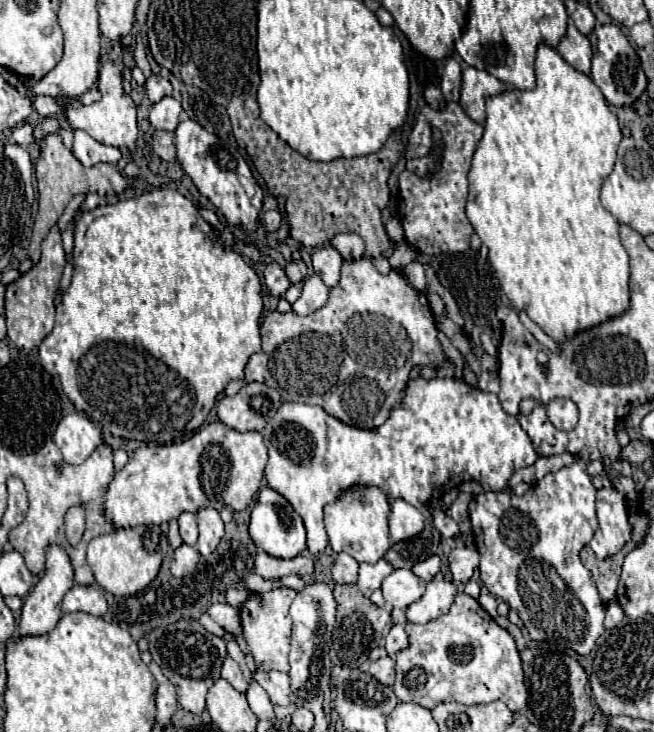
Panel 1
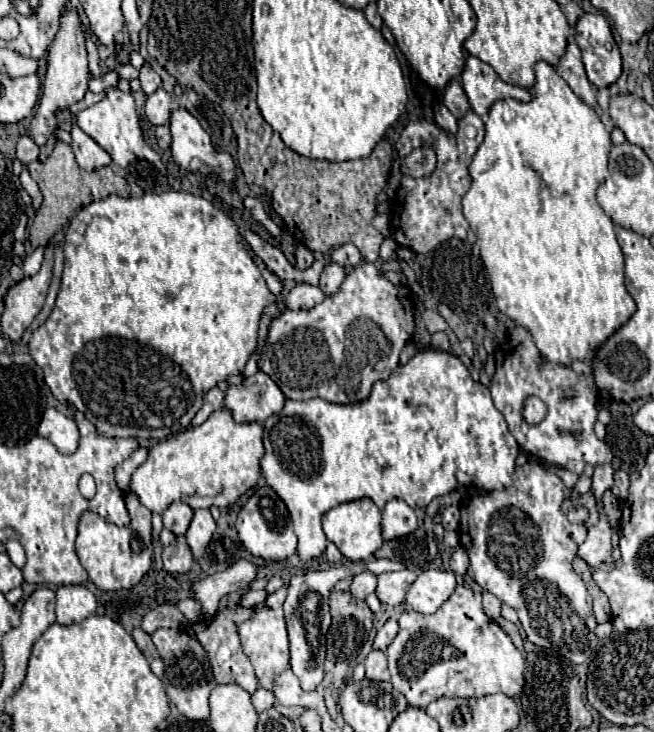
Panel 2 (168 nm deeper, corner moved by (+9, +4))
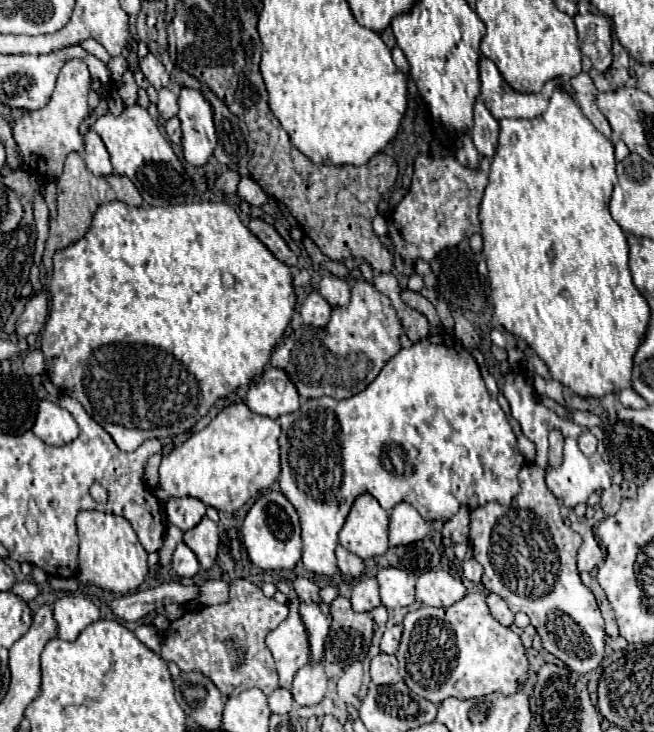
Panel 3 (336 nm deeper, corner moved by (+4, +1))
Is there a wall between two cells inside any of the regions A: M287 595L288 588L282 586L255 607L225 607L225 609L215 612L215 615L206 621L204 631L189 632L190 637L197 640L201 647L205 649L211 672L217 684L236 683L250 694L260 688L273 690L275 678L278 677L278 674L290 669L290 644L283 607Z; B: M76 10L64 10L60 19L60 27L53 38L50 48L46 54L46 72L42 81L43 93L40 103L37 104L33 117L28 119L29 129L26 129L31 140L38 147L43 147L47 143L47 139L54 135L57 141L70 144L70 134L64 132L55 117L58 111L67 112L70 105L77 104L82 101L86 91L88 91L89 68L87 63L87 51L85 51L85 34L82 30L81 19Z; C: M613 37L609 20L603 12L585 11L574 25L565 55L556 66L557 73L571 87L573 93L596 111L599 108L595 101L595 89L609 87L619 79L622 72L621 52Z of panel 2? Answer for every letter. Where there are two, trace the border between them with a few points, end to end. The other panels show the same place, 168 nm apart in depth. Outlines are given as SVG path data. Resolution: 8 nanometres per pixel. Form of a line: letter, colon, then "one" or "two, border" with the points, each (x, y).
A: two, border (254, 607), (253, 616), (238, 627), (238, 635), (242, 650), (250, 660), (260, 687)
B: one
C: two, border (572, 32), (574, 42), (580, 50), (585, 74), (595, 88)

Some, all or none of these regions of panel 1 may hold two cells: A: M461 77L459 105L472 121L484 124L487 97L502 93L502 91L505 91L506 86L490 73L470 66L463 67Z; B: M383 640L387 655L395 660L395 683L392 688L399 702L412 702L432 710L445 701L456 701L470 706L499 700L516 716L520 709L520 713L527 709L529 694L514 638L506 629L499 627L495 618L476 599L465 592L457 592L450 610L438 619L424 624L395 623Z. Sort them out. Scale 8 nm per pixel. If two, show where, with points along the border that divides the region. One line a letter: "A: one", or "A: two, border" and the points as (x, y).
A: one
B: two, border (405, 624), (404, 629), (408, 637), (408, 643), (394, 657)

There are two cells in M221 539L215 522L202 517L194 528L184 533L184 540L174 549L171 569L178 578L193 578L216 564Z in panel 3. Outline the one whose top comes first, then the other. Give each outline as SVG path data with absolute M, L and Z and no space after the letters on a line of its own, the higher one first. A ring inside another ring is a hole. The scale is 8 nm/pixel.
M206 515L194 528L184 533L184 541L197 556L202 571L205 572L216 564L221 543L219 529Z
M183 540L174 549L171 558L171 569L178 578L193 578L199 572L202 572L197 556L190 550L190 547Z

